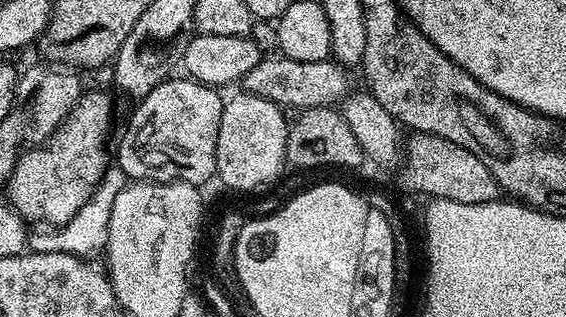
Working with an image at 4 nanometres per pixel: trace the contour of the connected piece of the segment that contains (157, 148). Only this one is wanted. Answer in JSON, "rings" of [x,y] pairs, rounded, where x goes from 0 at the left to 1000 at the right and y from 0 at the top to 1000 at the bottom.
{"rings":[[[297,246],[237,331],[239,356],[224,379],[224,407],[210,442],[207,524],[239,574],[297,580],[318,568],[329,580],[359,587],[366,565],[382,552],[383,410],[390,397],[390,360],[398,325],[378,274],[353,265],[350,252]]]}

